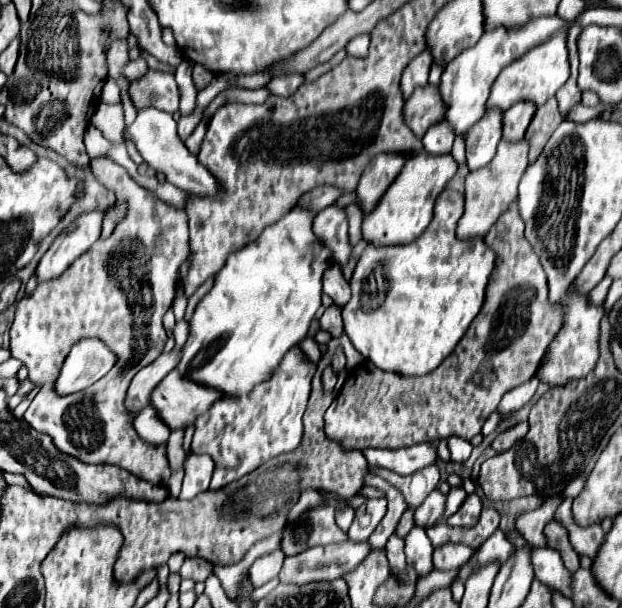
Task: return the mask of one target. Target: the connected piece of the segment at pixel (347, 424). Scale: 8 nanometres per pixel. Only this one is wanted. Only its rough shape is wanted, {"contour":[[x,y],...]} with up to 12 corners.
{"contour":[[513,200],[483,308],[429,376],[361,366],[329,438],[471,440],[561,324]]}

